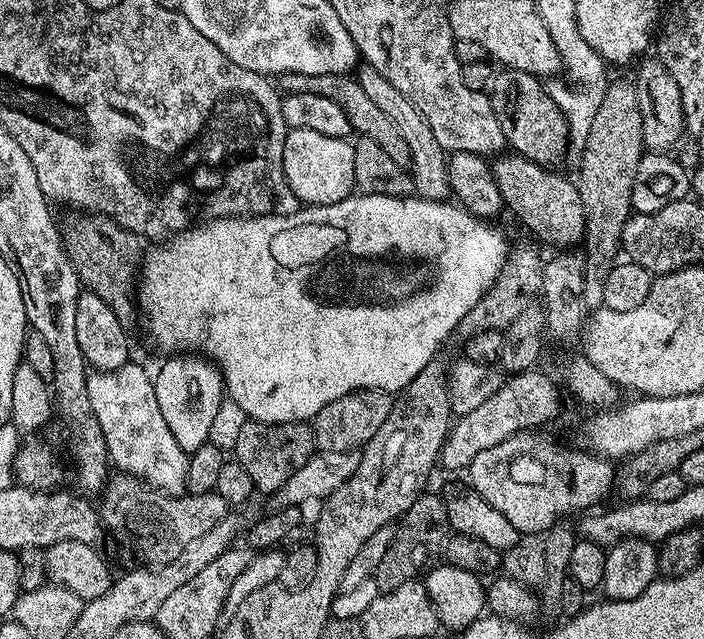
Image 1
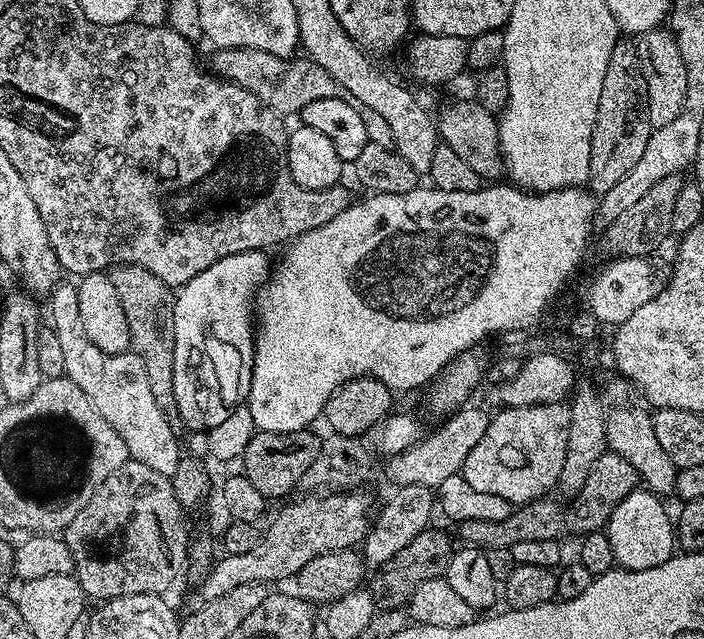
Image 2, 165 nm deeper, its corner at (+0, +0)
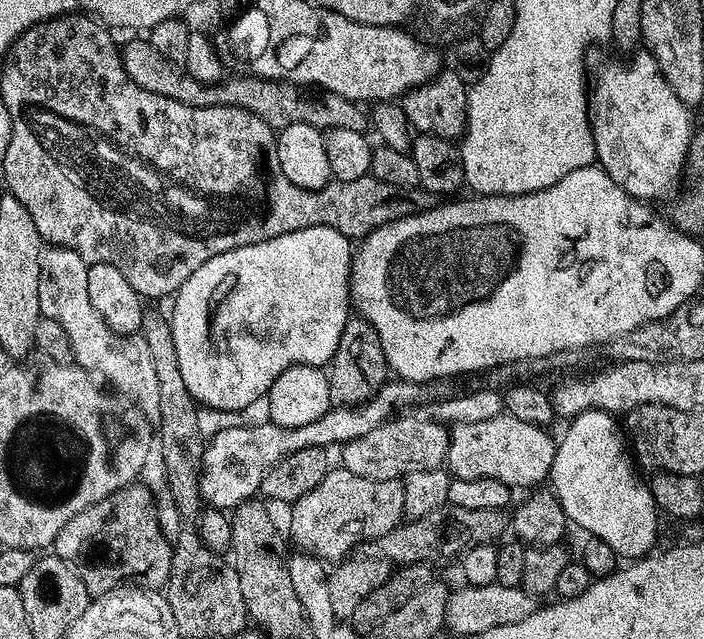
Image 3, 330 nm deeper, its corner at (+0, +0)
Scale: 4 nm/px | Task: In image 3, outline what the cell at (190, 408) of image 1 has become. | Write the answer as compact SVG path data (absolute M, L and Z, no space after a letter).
M306 226L306 230L294 230L290 234L282 234L266 242L231 248L226 250L226 254L210 258L210 262L202 262L202 266L198 266L198 270L194 270L194 274L190 274L190 278L186 278L186 282L182 282L182 286L174 294L174 299L171 301L172 312L170 311L174 350L178 350L178 370L182 370L182 382L186 382L186 390L190 390L197 405L218 411L243 413L255 400L263 401L270 386L274 386L278 374L282 374L292 365L305 364L323 369L331 364L338 350L338 342L342 338L342 330L350 319L350 312L344 309L344 300L346 304L350 296L353 255L353 241L347 236L338 234L338 230L330 226Z

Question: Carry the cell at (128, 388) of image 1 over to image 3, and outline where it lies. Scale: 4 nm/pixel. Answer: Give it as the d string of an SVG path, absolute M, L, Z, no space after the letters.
M52 246L41 255L38 274L40 315L54 318L54 322L66 330L70 337L72 359L79 367L99 378L119 395L128 396L136 407L144 411L145 416L155 417L159 413L160 403L158 378L154 374L154 358L150 358L150 346L146 346L146 338L142 334L123 336L106 326L102 314L98 314L98 310L94 310L94 305L90 303L90 294L86 290L88 265L69 248Z

